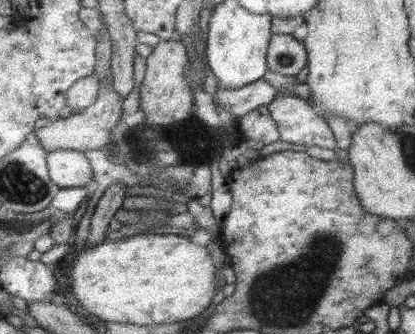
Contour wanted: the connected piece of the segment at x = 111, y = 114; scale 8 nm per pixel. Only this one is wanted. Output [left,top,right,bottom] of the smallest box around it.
[36,80,124,153]

